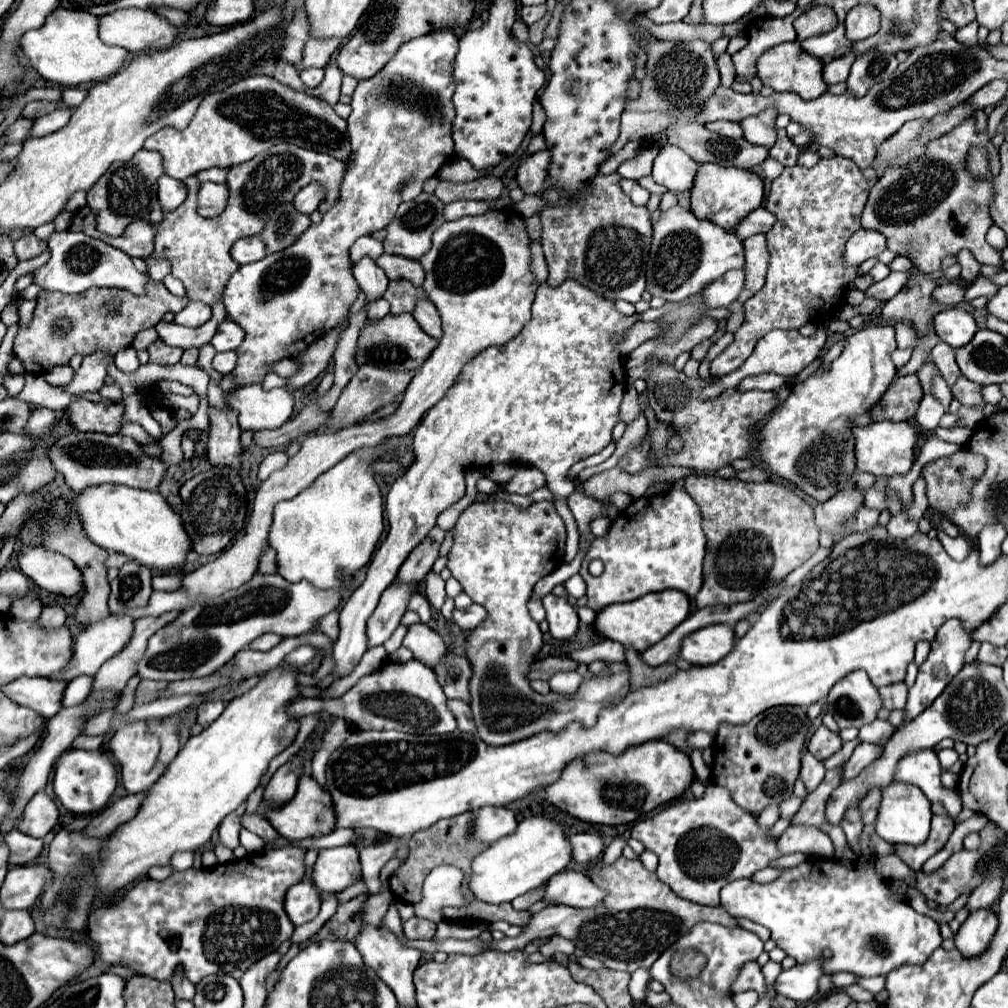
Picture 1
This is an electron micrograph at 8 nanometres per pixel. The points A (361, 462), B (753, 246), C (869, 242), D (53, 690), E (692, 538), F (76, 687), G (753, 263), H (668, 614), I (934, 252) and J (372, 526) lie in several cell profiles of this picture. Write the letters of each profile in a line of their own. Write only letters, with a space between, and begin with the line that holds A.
A J
B G
C
D
E
F
H
I

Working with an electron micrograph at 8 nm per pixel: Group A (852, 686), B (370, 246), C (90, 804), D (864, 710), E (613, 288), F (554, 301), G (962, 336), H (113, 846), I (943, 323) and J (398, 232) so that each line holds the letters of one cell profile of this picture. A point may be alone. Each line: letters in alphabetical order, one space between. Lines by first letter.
A D
B
C
E
F
G I
H
J

